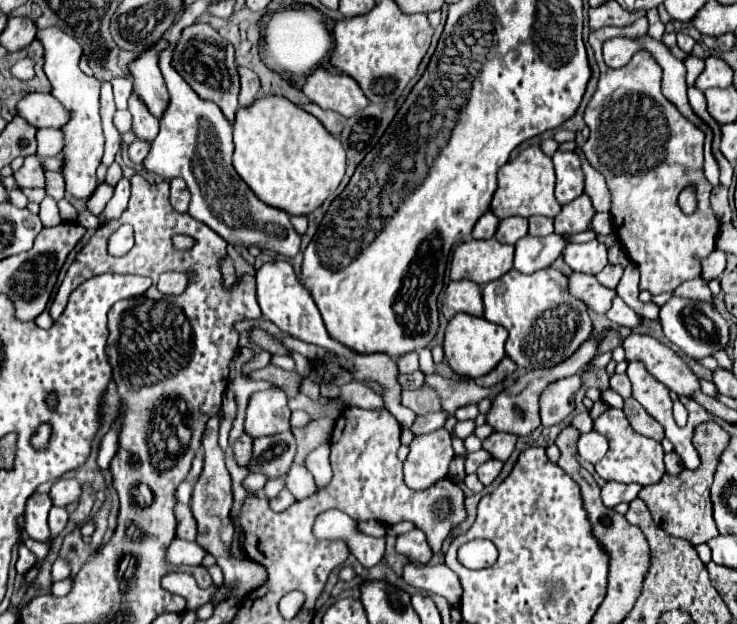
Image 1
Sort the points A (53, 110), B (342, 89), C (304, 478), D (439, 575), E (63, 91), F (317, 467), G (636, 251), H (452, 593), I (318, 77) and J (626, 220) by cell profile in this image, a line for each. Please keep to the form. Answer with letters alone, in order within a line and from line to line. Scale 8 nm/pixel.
A
B I
C
D H
E
F
G J

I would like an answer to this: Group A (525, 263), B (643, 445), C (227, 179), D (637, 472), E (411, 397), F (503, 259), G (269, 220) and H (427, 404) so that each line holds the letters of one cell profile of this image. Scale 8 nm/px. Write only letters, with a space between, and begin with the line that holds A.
A
B D
C G
E H
F

